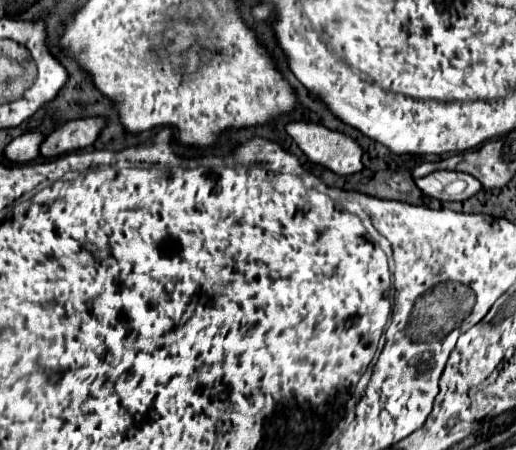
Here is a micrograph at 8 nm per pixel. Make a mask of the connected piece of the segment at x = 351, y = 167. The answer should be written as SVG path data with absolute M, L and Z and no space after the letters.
M289 121L285 131L295 139L309 161L319 163L337 175L351 175L363 169L361 147L353 137L341 131L305 121Z

